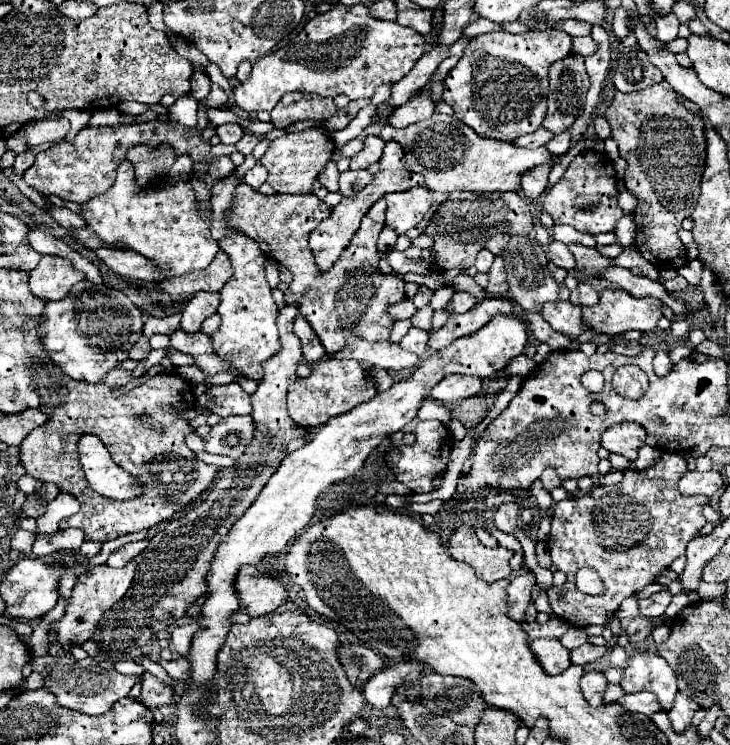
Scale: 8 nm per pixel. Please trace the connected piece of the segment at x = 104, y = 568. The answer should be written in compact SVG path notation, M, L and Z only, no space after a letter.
M129 562L121 570L115 570L115 568L109 568L107 564L101 564L101 566L93 566L87 574L81 574L73 592L71 592L65 616L59 622L53 624L53 630L57 632L59 646L63 650L71 650L73 644L77 644L77 646L85 644L91 638L91 634L95 632L95 628L97 628L101 616L105 614L105 610L109 610L117 600L121 600L125 596L125 592L131 586L131 580L134 576L135 562Z

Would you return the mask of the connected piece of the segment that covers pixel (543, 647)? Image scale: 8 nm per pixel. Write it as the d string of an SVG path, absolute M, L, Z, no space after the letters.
M535 638L531 642L531 652L535 654L541 668L551 676L561 674L571 666L569 650L561 646L557 638Z

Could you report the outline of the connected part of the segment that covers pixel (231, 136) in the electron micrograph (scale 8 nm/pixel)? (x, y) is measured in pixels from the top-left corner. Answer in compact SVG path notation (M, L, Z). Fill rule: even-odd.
M223 124L215 132L217 132L217 136L221 138L223 144L237 144L245 134L239 124Z

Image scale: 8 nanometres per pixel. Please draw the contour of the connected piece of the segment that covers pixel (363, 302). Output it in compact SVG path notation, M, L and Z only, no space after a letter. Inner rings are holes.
M239 182L233 190L231 210L225 214L225 220L231 228L253 238L265 256L275 258L279 264L291 270L293 281L284 293L286 305L297 307L298 313L305 316L317 332L327 354L333 354L345 346L349 334L363 336L371 342L389 340L395 320L389 316L387 310L389 306L405 300L403 276L383 274L379 270L381 258L377 250L377 236L385 226L385 208L385 198L371 206L367 216L363 216L361 228L351 240L349 248L341 254L339 262L323 276L319 276L319 270L315 268L315 258L307 248L307 238L315 229L315 224L331 214L331 208L315 194L263 196L245 182ZM345 288L347 294L339 294Z

